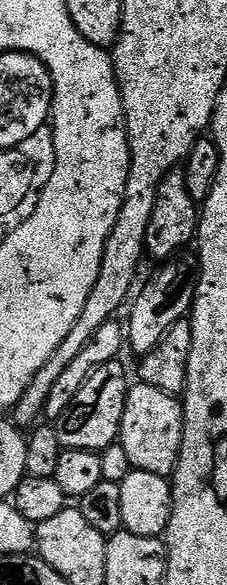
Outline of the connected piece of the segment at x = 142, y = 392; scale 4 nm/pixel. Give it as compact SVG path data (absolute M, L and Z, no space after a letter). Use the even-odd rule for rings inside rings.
M143 383L133 384L129 388L118 444L126 447L126 455L130 458L133 469L171 478L180 458L183 434L184 407L179 396L158 391L158 387Z

